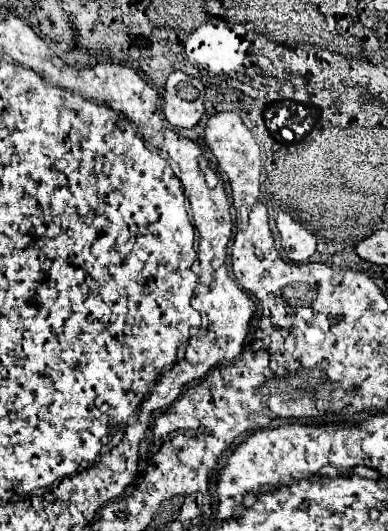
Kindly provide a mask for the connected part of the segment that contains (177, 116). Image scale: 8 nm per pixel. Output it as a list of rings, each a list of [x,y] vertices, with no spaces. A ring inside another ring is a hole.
[[[173,72],[165,84],[163,112],[171,126],[193,128],[205,108],[205,88],[197,78],[187,76],[185,72]]]

